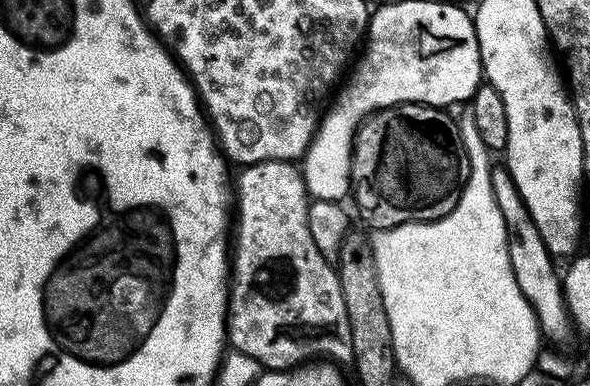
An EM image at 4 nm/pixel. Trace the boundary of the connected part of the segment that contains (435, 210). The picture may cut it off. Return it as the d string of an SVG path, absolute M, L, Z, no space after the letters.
M406 102L378 110L360 124L351 153L350 193L353 198L355 194L355 206L363 217L362 225L368 231L391 230L406 222L436 222L453 212L470 178L471 166L456 119L447 114L450 113L438 106Z

